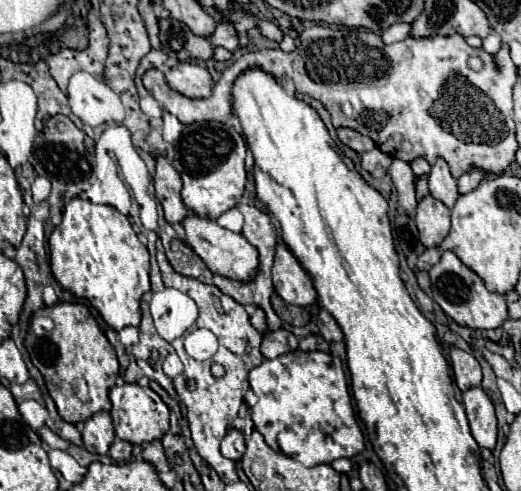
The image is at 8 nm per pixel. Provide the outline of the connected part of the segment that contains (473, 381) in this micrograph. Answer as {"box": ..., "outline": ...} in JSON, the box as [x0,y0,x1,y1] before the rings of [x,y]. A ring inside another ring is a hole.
{"box":[449,346,481,392],"outline":[[[453,346],[449,356],[451,356],[453,374],[455,374],[455,384],[459,386],[461,392],[473,386],[481,386],[481,366],[469,352]]]}

